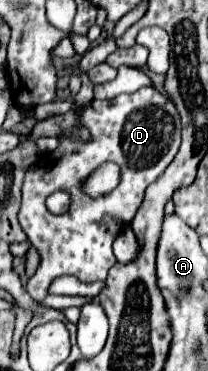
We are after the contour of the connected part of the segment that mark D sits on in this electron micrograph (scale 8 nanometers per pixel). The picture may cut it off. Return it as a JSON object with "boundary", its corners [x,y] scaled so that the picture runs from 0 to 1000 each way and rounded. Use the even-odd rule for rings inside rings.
{"boundary":[[[683,235],[625,256],[567,256],[519,272],[452,267],[394,283],[356,348],[413,348],[433,380],[365,380],[327,358],[288,358],[279,396],[192,412],[183,434],[144,445],[115,472],[87,596],[192,687],[183,725],[125,763],[125,784],[183,811],[212,811],[240,763],[288,741],[356,741],[394,763],[510,752],[519,725],[558,709],[538,650],[654,580],[702,504],[788,466],[856,412],[875,337],[865,310],[808,261],[769,256],[740,235]],[[500,434],[577,445],[587,488],[567,509],[471,536],[404,531],[375,509],[385,488]],[[279,509],[346,520],[346,558],[308,580],[250,580],[212,553],[221,531]]]}

